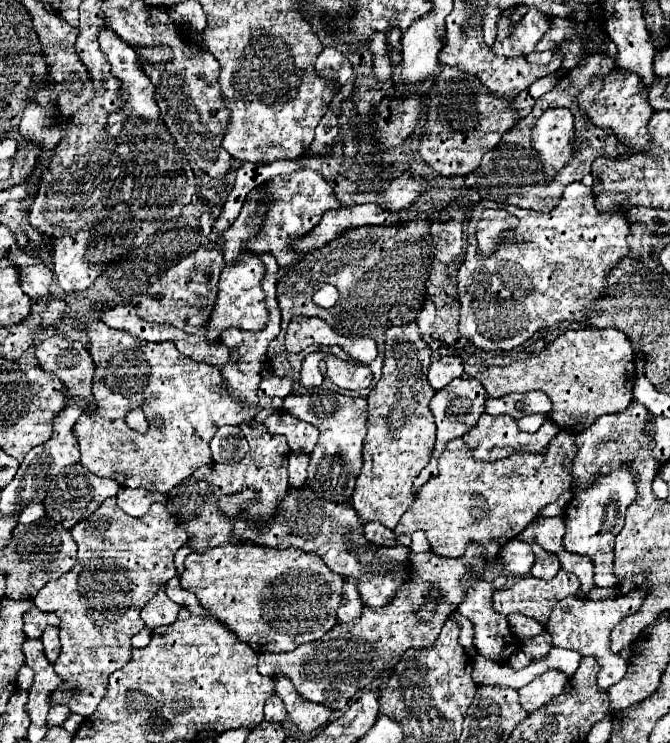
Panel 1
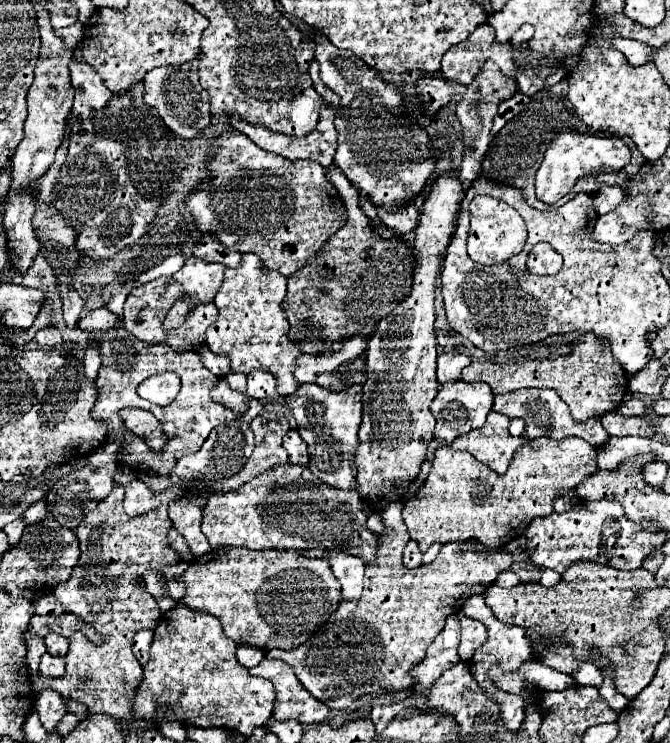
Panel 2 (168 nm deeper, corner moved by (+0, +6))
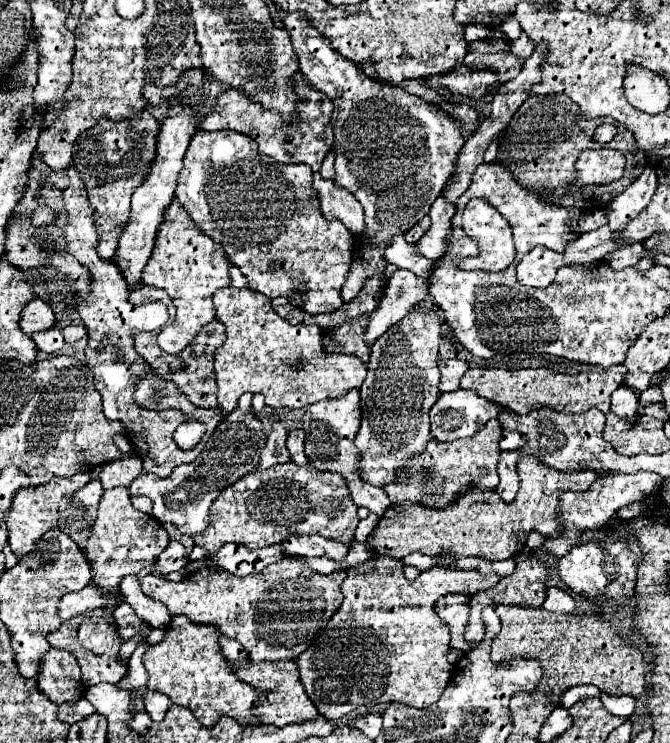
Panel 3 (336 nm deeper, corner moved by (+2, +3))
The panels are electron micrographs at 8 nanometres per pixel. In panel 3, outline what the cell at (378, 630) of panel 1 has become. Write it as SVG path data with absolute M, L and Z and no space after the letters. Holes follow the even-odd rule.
M367 537L365 545L369 551L369 559L365 563L347 569L347 577L341 585L343 603L327 623L329 643L311 645L295 661L301 673L301 683L309 699L315 703L317 711L331 721L341 719L343 715L349 715L359 707L369 707L379 703L399 701L411 707L429 707L437 703L453 671L453 665L449 665L445 657L445 649L449 649L449 627L437 615L437 607L435 607L437 599L447 593L463 593L471 597L477 591L491 589L499 581L497 573L485 575L477 569L465 571L465 569L451 569L451 567L431 567L429 571L423 571L415 580L407 581L403 577L403 565L399 559L377 553L371 537Z

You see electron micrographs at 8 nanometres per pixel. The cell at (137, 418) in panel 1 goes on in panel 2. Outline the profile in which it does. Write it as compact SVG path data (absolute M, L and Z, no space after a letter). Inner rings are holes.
M123 408L119 414L127 430L143 438L151 450L155 452L163 450L163 446L167 444L167 436L163 434L161 422L151 412L141 410L141 408Z

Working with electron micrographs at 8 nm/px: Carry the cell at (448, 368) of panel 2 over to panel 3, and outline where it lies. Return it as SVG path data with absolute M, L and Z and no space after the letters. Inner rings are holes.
M441 359L439 361L439 371L441 371L441 383L439 391L457 391L459 389L459 379L465 375L469 365L459 359Z

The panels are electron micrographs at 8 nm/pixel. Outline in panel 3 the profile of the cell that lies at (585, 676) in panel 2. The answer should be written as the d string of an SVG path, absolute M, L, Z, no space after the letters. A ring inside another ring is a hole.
M601 692L600 700L608 712L620 717L631 716L636 704L636 699L630 695L613 697L604 692Z

